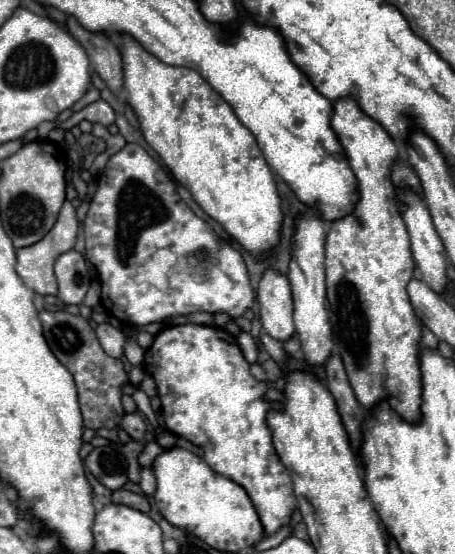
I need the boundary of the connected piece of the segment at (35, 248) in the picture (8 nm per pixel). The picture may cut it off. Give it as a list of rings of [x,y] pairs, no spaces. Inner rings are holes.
[[[65,202],[63,212],[59,214],[59,220],[57,220],[55,228],[43,240],[39,240],[39,244],[33,244],[31,248],[17,250],[17,274],[21,276],[21,280],[31,290],[35,290],[41,296],[47,296],[47,294],[57,296],[59,288],[57,288],[57,280],[55,280],[55,274],[53,274],[53,264],[63,252],[67,252],[75,246],[77,232],[79,232],[79,222],[77,222],[77,216],[75,216],[75,208],[73,208],[71,202]]]

